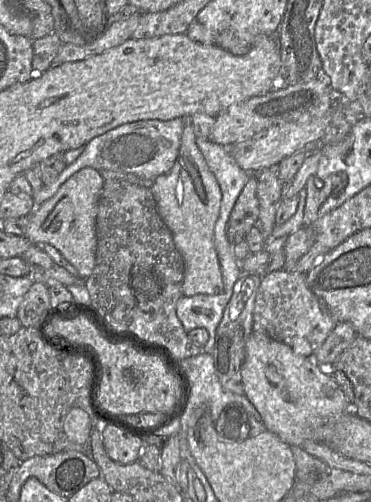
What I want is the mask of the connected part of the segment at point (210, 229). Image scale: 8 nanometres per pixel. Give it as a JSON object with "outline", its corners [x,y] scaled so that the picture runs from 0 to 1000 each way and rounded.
{"outline":[[[515,233],[496,235],[482,307],[453,345],[423,351],[404,376],[439,442],[464,464],[499,524],[493,586],[582,588],[601,580],[596,532],[577,486],[577,454],[590,434],[598,384],[534,289]]]}

